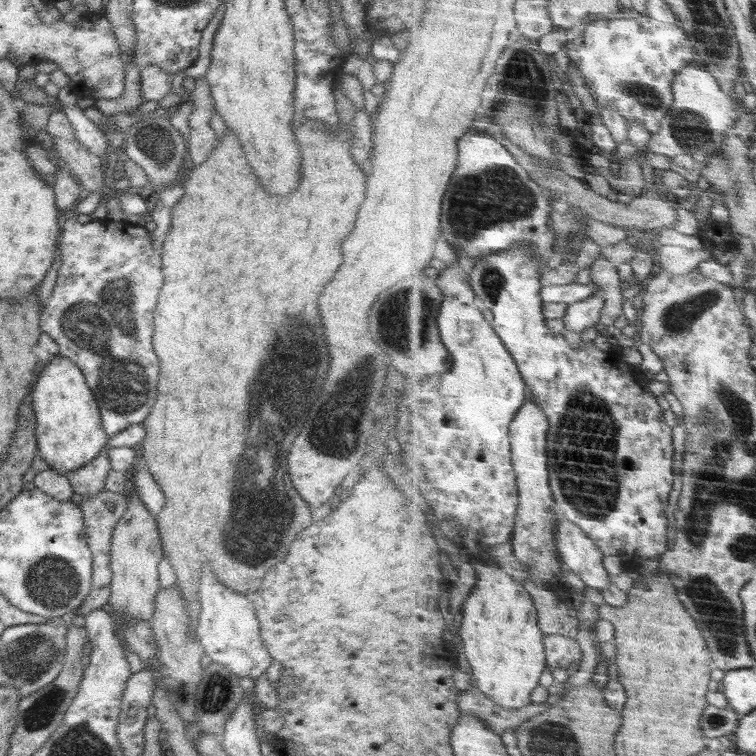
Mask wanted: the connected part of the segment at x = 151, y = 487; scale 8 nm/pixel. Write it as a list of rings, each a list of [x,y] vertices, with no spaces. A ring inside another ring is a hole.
[[[140,456],[131,473],[135,474],[136,478],[136,495],[140,497],[144,508],[156,518],[164,507],[165,496],[152,474],[149,473],[146,461]]]

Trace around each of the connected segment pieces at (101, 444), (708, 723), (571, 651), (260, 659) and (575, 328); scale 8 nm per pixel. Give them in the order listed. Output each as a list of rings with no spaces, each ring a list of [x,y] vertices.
[[[54,355],[45,364],[44,370],[40,372],[38,382],[34,384],[34,390],[30,392],[28,404],[34,410],[36,415],[36,439],[38,454],[43,458],[50,469],[65,476],[67,472],[82,468],[88,464],[98,453],[109,448],[108,436],[102,428],[102,419],[96,404],[96,398],[92,390],[86,386],[85,378],[78,367],[61,355]]]
[[[708,705],[702,717],[702,726],[708,738],[720,738],[720,736],[734,736],[740,726],[742,716],[739,712],[727,706]]]
[[[546,634],[547,664],[552,670],[568,669],[568,666],[575,662],[579,664],[585,653],[582,652],[582,645],[576,638],[570,638],[563,634]]]
[[[208,564],[202,565],[201,576],[197,592],[200,618],[194,631],[206,656],[212,658],[212,663],[227,666],[239,678],[258,678],[274,660],[264,648],[252,600],[218,582]]]
[[[600,290],[594,295],[578,303],[569,306],[568,314],[563,318],[566,332],[581,333],[588,328],[594,328],[600,324],[602,308],[606,304],[606,292]]]

